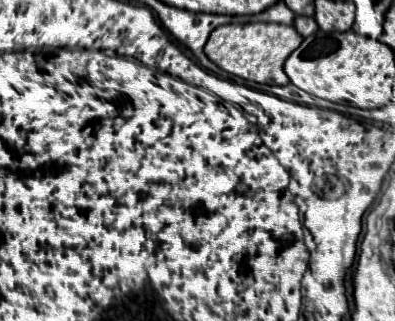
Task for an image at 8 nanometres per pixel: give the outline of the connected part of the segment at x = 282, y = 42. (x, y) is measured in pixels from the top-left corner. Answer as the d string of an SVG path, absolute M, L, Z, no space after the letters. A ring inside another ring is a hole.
M229 23L217 27L207 41L207 57L223 71L247 81L267 85L287 85L289 77L283 71L285 59L301 45L303 37L291 25L281 23Z

